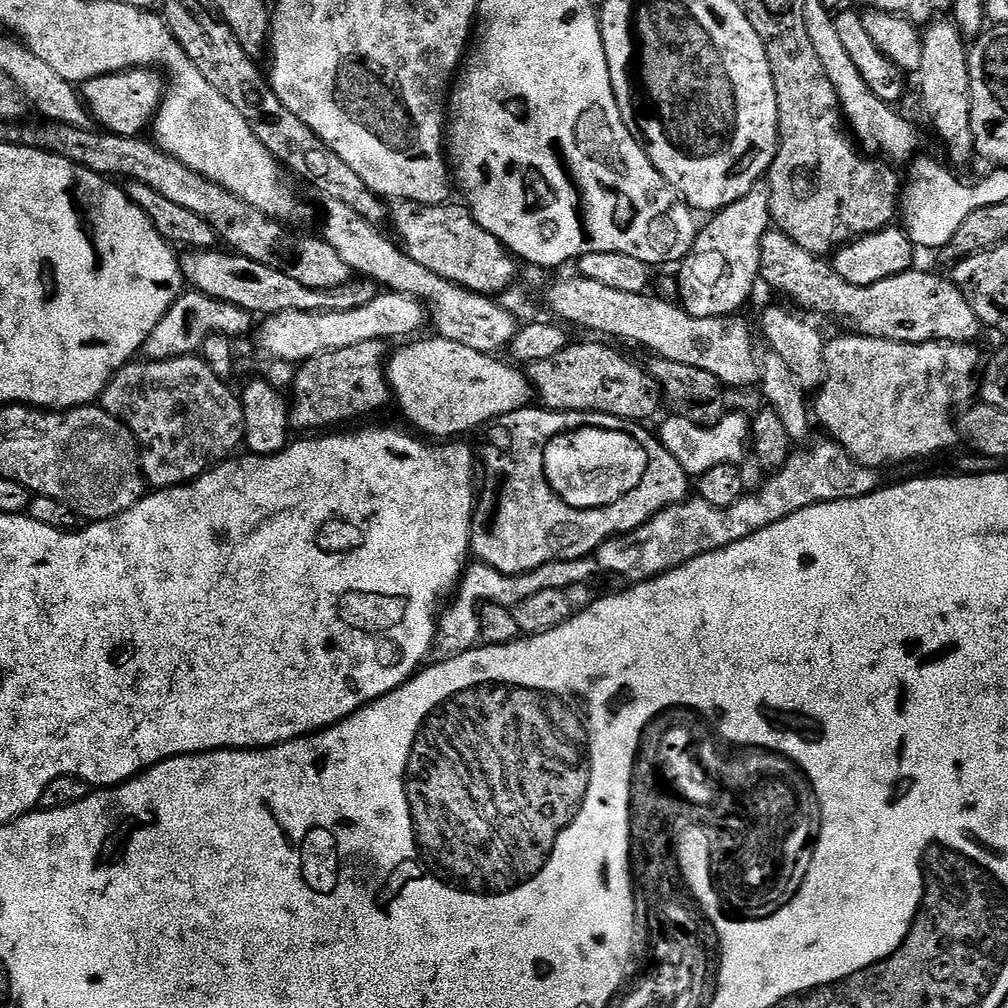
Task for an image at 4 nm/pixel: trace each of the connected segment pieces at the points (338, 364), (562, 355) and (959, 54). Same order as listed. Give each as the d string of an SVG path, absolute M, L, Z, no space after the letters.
M379 340L362 342L358 346L335 348L320 352L303 361L295 369L296 381L290 395L289 425L293 428L328 430L331 424L364 416L390 400L386 377L385 345Z
M576 342L569 343L567 348L558 350L558 354L553 354L550 358L542 358L541 361L536 361L533 364L527 365L526 375L528 381L531 382L535 395L538 397L539 403L547 408L549 412L601 412L607 416L617 416L623 420L634 420L637 422L648 422L648 419L659 410L660 404L662 408L662 393L660 391L660 384L652 376L651 371L639 368L632 360L627 360L624 356L619 356L614 349L613 345L608 342L600 342L604 344L576 344Z
M943 20L931 23L922 36L920 66L916 71L922 108L937 134L948 146L949 156L956 162L975 153L973 142L971 92L967 49L955 23Z

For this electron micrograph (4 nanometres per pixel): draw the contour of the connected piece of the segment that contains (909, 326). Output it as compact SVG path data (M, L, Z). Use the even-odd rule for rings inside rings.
M769 230L761 238L760 246L760 275L759 279L766 282L772 288L777 288L784 296L789 296L792 300L797 300L804 308L809 308L812 312L821 312L824 316L837 316L840 320L845 320L848 324L853 324L855 331L862 336L873 336L874 338L882 338L883 340L893 340L894 342L906 342L907 344L921 344L927 340L945 340L946 342L958 342L959 344L973 343L977 338L976 335L982 331L982 325L978 314L974 314L974 310L970 310L970 304L952 283L951 279L935 276L932 272L916 272L917 270L909 270L902 274L894 274L890 278L882 278L880 282L874 282L868 286L854 286L850 282L846 282L840 275L833 270L831 263L827 259L813 255L812 252L802 250L802 246L798 246L798 242L794 242L785 232L779 230Z

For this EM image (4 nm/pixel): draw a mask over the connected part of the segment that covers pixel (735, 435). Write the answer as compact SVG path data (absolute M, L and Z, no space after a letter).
M731 412L721 416L715 424L707 426L695 424L675 414L669 415L669 420L658 431L660 445L670 450L674 458L678 458L682 470L692 478L699 478L703 472L710 470L710 466L743 465L744 448L746 452L750 444L750 420L740 412Z

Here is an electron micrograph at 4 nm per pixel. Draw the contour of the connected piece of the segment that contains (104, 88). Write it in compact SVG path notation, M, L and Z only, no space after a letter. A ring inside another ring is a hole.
M129 68L126 72L111 72L82 84L82 99L91 119L101 129L119 136L140 136L151 125L156 109L166 91L159 71L150 68Z

